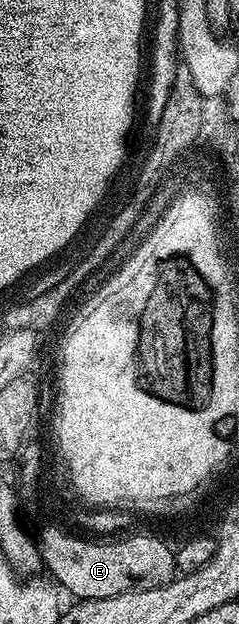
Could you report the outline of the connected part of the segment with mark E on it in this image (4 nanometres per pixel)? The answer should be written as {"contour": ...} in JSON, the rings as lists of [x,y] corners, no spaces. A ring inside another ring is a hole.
{"contour":[[[45,528],[39,535],[39,547],[44,571],[49,571],[54,576],[52,579],[58,585],[61,583],[77,600],[111,598],[134,586],[156,586],[174,579],[175,552],[166,542],[129,534],[126,540],[109,538],[104,541],[106,544],[96,544],[96,539],[76,535],[61,528]]]}

